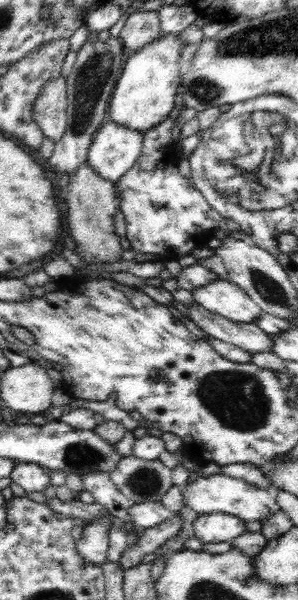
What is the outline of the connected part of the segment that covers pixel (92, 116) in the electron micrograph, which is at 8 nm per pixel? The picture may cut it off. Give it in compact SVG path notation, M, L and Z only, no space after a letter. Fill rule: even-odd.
M109 38L106 42L87 42L79 54L75 67L68 79L66 79L66 97L68 102L67 110L67 130L57 141L45 138L39 152L44 160L49 160L49 166L59 172L67 174L69 177L81 168L88 156L88 150L98 129L105 123L108 113L108 104L111 94L119 76L121 76L121 66L123 66L123 46L120 40Z

